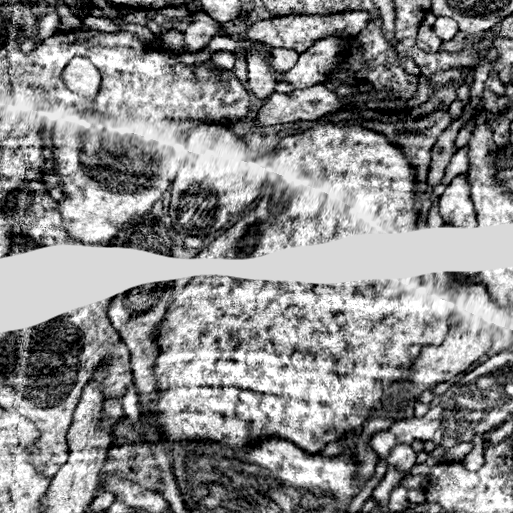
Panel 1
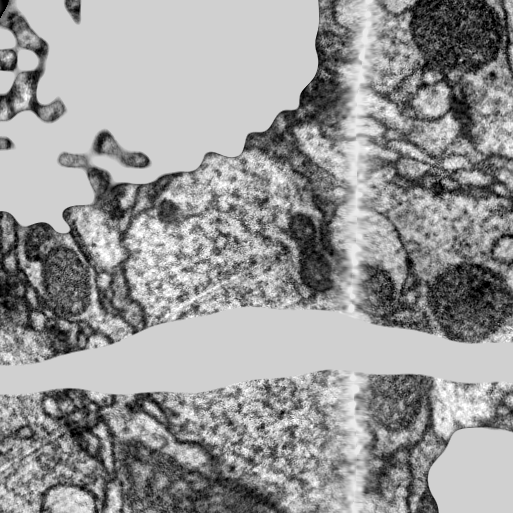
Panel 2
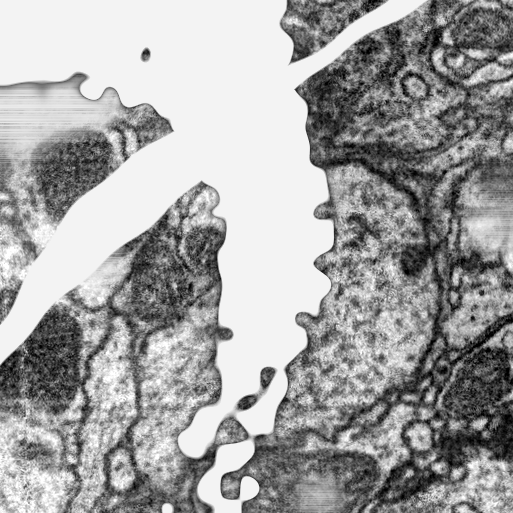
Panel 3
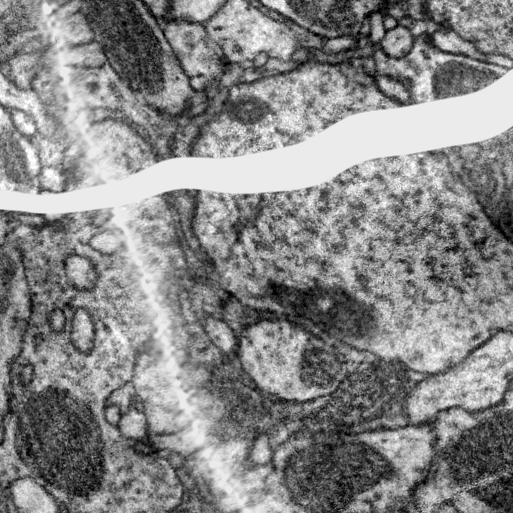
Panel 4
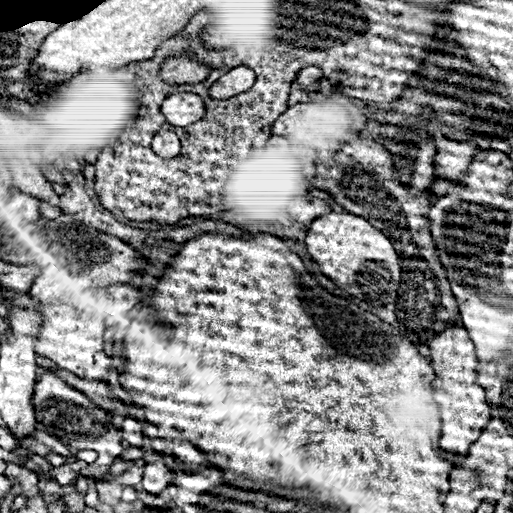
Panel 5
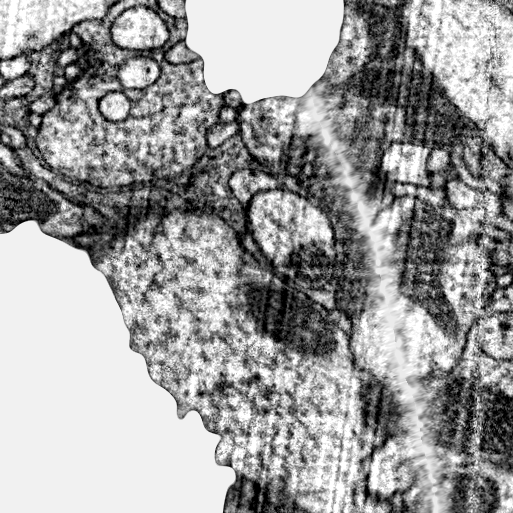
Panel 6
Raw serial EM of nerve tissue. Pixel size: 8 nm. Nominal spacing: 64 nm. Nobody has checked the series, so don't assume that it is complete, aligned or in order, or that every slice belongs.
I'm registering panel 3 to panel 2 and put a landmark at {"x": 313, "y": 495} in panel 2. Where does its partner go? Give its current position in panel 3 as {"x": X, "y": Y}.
{"x": 169, "y": 426}

